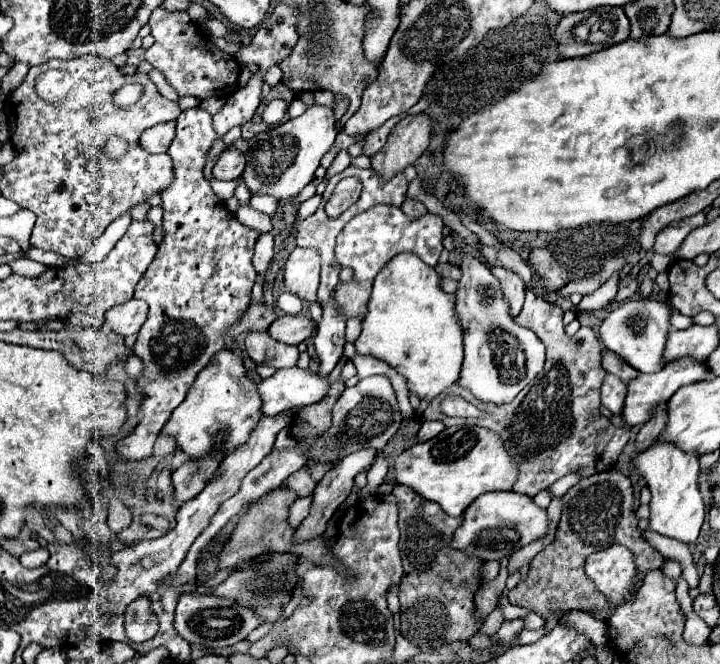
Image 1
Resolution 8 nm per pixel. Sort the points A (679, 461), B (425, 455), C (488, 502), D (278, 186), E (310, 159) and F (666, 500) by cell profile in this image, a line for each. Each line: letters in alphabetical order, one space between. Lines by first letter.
A F
B
C
D E

